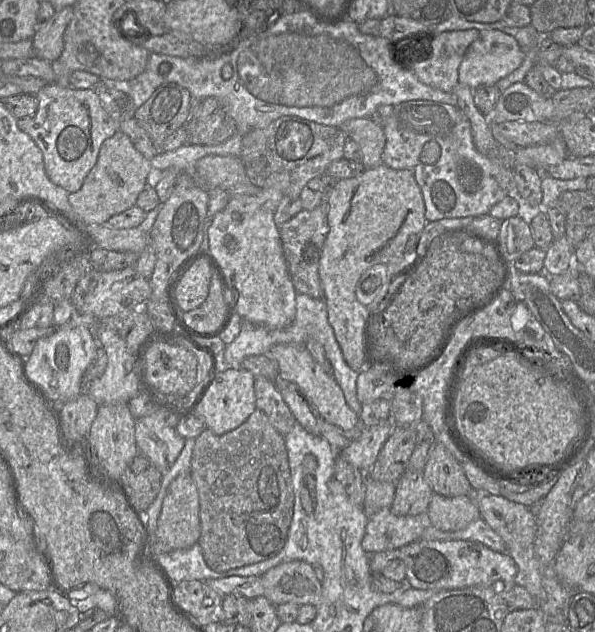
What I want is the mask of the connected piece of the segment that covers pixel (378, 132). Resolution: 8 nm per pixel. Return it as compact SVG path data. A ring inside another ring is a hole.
M355 118L343 122L338 128L359 145L365 168L382 164L386 138L381 126L369 118Z

